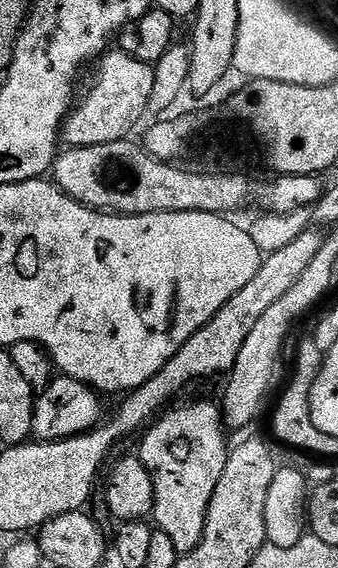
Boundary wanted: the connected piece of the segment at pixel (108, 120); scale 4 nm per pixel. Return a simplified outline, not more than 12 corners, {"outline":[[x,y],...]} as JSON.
{"outline":[[121,49],[61,128],[67,148],[120,143],[149,112],[154,68]]}

